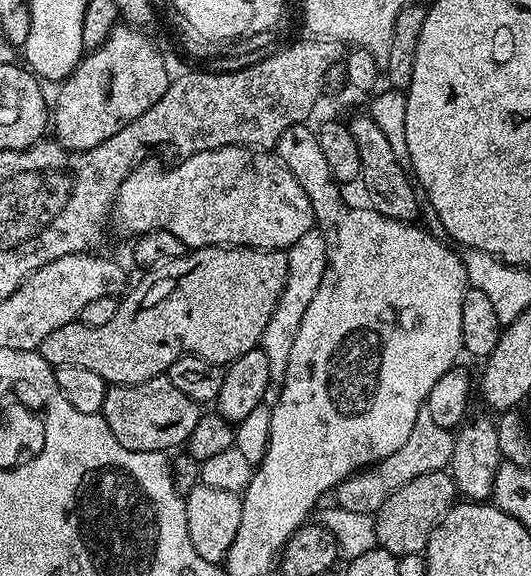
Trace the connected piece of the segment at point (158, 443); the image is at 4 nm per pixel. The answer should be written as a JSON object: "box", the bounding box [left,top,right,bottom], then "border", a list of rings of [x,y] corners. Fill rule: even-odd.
{"box":[101,375,200,453],"border":[[[163,375],[135,385],[110,385],[101,414],[120,447],[128,447],[128,451],[166,453],[189,442],[200,416],[200,405]]]}

